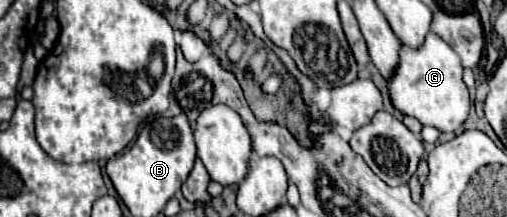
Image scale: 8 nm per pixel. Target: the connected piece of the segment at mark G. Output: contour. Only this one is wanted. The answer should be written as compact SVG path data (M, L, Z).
M434 33L426 37L426 43L420 49L400 49L400 69L396 69L392 81L388 81L388 89L392 103L400 113L416 117L422 125L436 127L442 133L454 133L468 119L470 93L462 81L460 57Z

